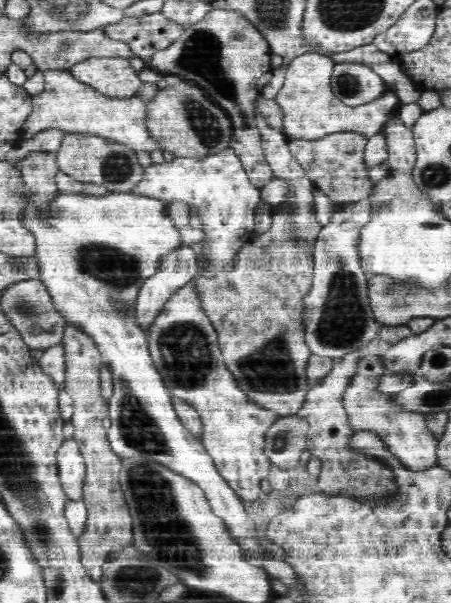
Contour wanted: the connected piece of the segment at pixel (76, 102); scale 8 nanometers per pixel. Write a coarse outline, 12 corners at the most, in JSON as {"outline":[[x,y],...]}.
{"outline":[[49,68],[24,139],[49,129],[158,149],[144,102]]}

